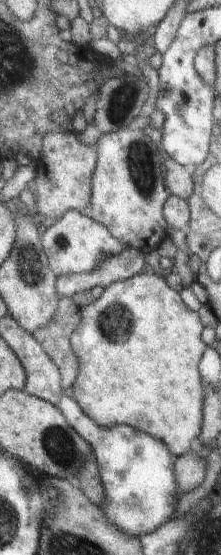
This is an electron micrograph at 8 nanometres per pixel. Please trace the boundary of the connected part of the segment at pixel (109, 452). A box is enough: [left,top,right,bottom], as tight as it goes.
[57,393,180,537]

